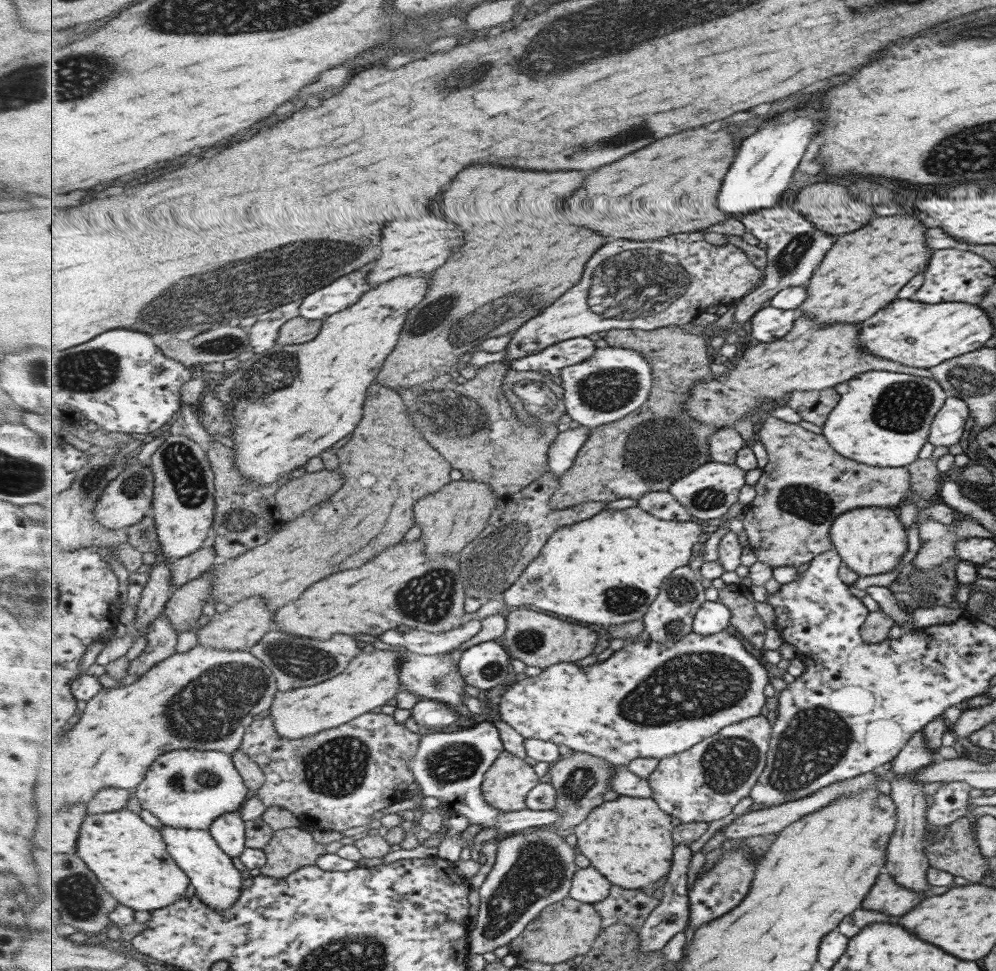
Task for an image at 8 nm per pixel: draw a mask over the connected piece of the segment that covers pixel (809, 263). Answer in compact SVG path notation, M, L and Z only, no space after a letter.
M785 204L757 210L757 212L739 217L739 221L744 226L744 232L752 234L760 243L766 244L768 265L763 270L765 275L763 284L737 302L734 313L734 322L737 326L745 324L748 320L751 322L754 314L767 306L767 303L773 300L773 297L781 290L792 286L808 287L813 273L816 272L820 262L824 260L836 240L835 236L817 230L805 214L800 214Z

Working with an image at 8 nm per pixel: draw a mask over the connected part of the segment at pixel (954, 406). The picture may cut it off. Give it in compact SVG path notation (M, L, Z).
M947 397L941 409L930 422L927 442L931 446L951 446L955 444L968 416L968 407L959 398Z

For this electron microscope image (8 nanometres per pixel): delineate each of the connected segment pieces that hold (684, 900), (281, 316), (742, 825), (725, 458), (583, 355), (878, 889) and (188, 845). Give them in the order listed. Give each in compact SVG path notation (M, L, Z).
M678 844L673 850L673 866L671 872L667 874L666 883L662 886L665 896L660 901L659 906L649 915L639 930L642 939L642 952L647 955L650 952L661 950L675 934L683 932L689 926L691 920L691 899L689 899L689 889L687 888L687 872L691 868L693 855L689 850L689 845Z
M300 301L291 302L275 310L257 316L257 322L248 328L250 346L254 353L268 353L278 346L281 328L292 318L300 315Z
M866 773L864 776L849 778L845 781L836 781L834 784L827 785L823 789L817 790L815 793L809 794L808 797L797 801L787 802L779 806L767 807L755 812L749 812L737 819L730 825L721 828L727 840L740 840L741 838L749 838L751 836L761 836L765 834L781 833L787 826L802 820L805 816L819 811L820 808L827 807L831 802L837 800L841 796L847 794L857 794L865 788L869 788L879 780L879 774Z
M733 426L721 428L709 437L711 460L729 465L736 464L738 452L749 444Z
M573 338L550 346L550 348L538 354L515 360L509 364L509 369L537 373L547 371L560 376L563 368L589 361L589 358L592 358L595 354L596 349L597 344L591 338Z
M885 873L879 874L873 882L873 892L867 894L865 898L865 906L861 906L861 910L873 910L873 912L881 912L889 914L889 916L901 916L907 910L911 910L921 898L921 894L913 892L913 890L905 890L898 886Z
M163 826L161 832L168 845L168 851L189 876L195 893L203 902L208 903L217 912L236 905L243 894L243 874L233 864L233 858L217 845L209 831Z

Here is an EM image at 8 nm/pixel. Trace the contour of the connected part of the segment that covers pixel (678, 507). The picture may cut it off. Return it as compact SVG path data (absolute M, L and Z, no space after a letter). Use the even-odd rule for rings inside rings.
M669 491L650 492L637 501L638 505L645 512L649 512L649 514L661 518L661 520L694 520L694 517L687 511L687 508Z

